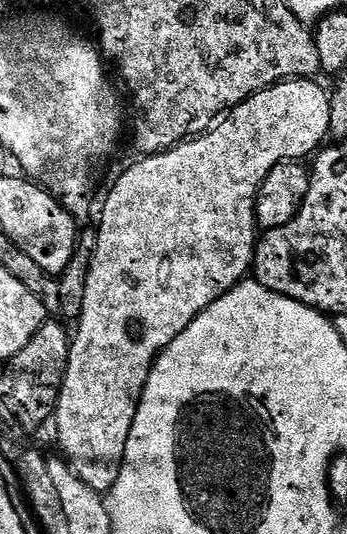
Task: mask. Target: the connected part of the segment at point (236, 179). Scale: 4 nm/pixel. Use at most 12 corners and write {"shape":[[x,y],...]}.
{"shape":[[274,84],[103,204],[55,403],[117,482],[155,359],[252,271],[261,182],[329,136]]}

